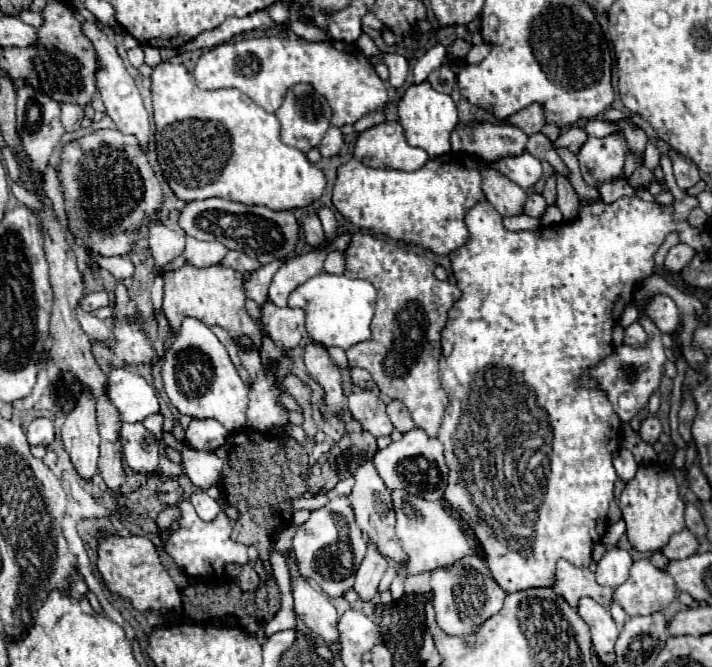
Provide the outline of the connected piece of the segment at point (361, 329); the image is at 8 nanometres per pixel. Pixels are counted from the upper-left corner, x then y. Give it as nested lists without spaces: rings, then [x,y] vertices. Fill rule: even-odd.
[[[328,272],[312,276],[302,286],[298,286],[288,298],[288,306],[306,310],[306,332],[310,340],[320,342],[326,348],[338,346],[342,350],[348,350],[358,342],[370,340],[374,302],[376,302],[376,288],[368,280],[352,280]]]

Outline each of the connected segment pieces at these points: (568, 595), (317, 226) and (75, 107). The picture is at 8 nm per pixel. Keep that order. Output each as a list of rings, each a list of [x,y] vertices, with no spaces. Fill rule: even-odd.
[[[568,560],[556,562],[552,590],[558,596],[562,596],[572,608],[576,608],[576,602],[582,596],[590,596],[596,602],[600,602],[604,608],[608,608],[612,602],[612,594],[614,594],[612,588],[600,586],[594,580],[594,572],[590,568],[578,568],[578,566],[570,564]]]
[[[306,216],[302,230],[304,230],[306,242],[312,248],[318,248],[318,246],[322,246],[326,242],[326,236],[324,236],[324,230],[322,230],[322,224],[320,224],[318,216]]]
[[[62,104],[62,114],[60,114],[60,120],[62,120],[62,126],[64,130],[68,132],[74,132],[80,128],[80,122],[84,118],[84,110],[80,104]]]

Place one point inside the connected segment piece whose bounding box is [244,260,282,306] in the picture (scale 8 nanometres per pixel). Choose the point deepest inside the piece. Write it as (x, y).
(256, 286)

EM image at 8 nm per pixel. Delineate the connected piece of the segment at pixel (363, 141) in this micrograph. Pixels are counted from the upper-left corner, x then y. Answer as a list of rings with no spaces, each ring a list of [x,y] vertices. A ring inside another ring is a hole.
[[[382,122],[364,130],[354,146],[354,158],[372,168],[396,168],[412,172],[428,162],[422,148],[408,146],[398,122]]]

